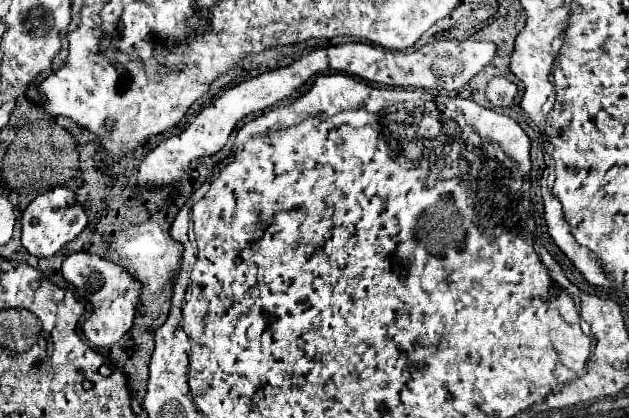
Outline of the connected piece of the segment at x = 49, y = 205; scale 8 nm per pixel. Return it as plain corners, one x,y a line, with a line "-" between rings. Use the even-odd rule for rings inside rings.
52,188
36,196
22,214
22,246
38,258
46,258
56,254
64,244
72,242
88,224
84,208
76,202
76,196
68,188

